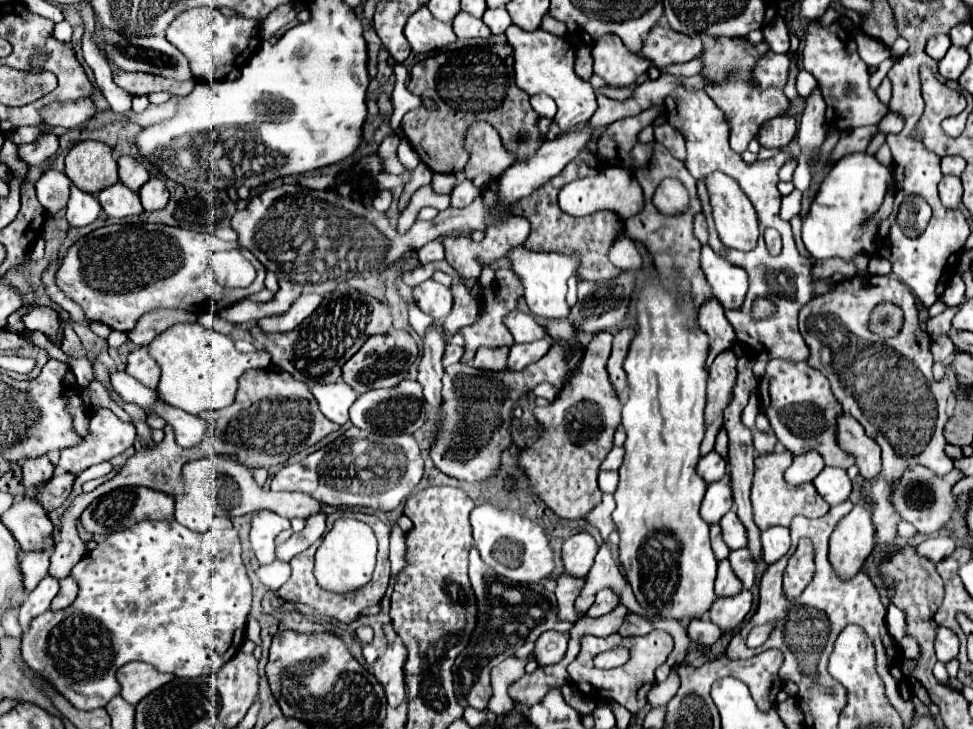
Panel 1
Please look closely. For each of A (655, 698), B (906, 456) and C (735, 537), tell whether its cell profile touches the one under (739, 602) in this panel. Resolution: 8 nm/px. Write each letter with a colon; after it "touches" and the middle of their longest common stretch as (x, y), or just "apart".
A: apart
B: apart
C: apart

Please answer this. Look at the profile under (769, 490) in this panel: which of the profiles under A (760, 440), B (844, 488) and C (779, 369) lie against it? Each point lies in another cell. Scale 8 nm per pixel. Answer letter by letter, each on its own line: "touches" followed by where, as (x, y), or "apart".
A: touches (765, 452)
B: touches (820, 494)
C: touches (789, 451)

